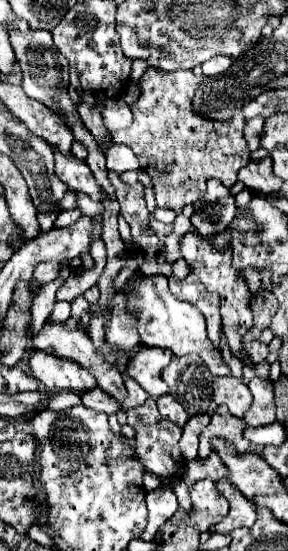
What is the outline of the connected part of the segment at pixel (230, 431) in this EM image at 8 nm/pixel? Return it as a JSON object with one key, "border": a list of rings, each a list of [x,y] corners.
{"border":[[[219,406],[217,412],[211,416],[211,422],[205,426],[205,430],[199,436],[198,458],[207,458],[212,452],[211,441],[213,438],[223,438],[235,444],[237,452],[249,452],[251,442],[243,440],[243,428],[247,424],[227,412],[227,408]]]}

